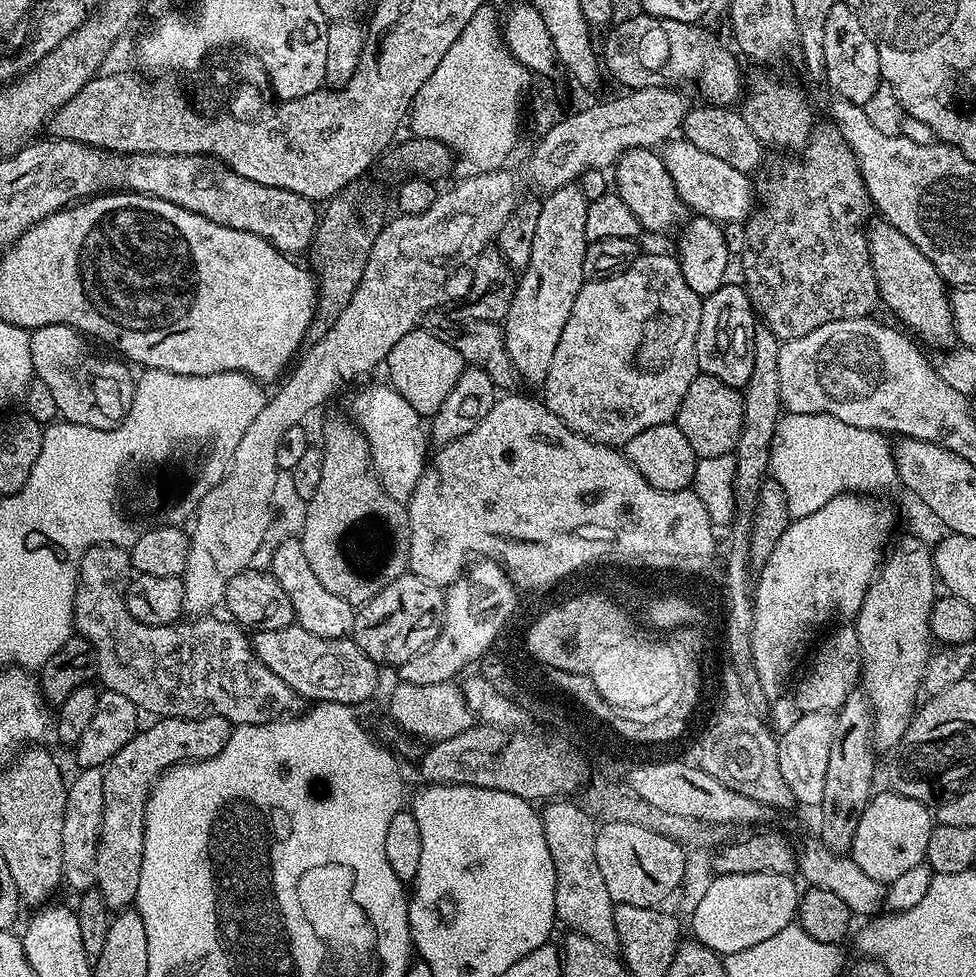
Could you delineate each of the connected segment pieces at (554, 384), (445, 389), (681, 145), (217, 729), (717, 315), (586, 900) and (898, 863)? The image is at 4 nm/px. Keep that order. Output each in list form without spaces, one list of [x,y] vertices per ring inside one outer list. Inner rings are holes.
[[[602,278],[588,280],[578,290],[578,298],[574,298],[574,310],[570,310],[570,318],[566,318],[562,338],[558,338],[558,350],[554,350],[554,359],[550,361],[550,370],[542,385],[542,403],[570,431],[596,443],[607,444],[608,447],[622,448],[636,434],[642,434],[642,430],[675,421],[676,412],[682,406],[682,398],[686,398],[686,394],[681,397],[680,394],[656,394],[656,390],[644,390],[646,378],[640,378],[636,370],[628,366],[634,342],[628,342],[628,330],[624,332],[624,320],[618,320],[620,310],[616,292],[618,280],[615,278],[610,288],[606,288],[606,278]]]
[[[417,326],[398,338],[398,342],[394,342],[386,361],[386,380],[395,392],[402,394],[402,398],[410,402],[410,406],[414,406],[421,418],[430,418],[440,409],[442,402],[446,402],[446,394],[454,390],[454,382],[458,382],[465,367],[464,359],[458,354],[458,350],[454,350],[454,346]]]
[[[683,138],[673,139],[662,155],[676,192],[695,215],[717,222],[747,221],[754,208],[754,184],[752,188],[748,181],[751,179],[745,173],[734,170],[734,166],[722,158],[714,158],[714,154],[706,154],[706,150],[698,150],[698,146]]]
[[[166,716],[151,721],[149,728],[141,727],[136,735],[107,763],[104,768],[102,794],[104,809],[102,810],[102,826],[98,842],[98,858],[96,859],[96,886],[100,896],[110,910],[124,910],[135,901],[138,894],[138,878],[142,874],[142,854],[144,853],[144,815],[146,802],[152,792],[152,785],[160,779],[162,773],[185,762],[203,762],[214,758],[223,748],[228,747],[233,725],[226,718],[217,716],[199,716],[193,720]]]
[[[726,282],[718,290],[703,297],[696,357],[703,375],[718,378],[718,382],[726,382],[726,386],[740,390],[754,370],[754,334],[758,327],[758,316],[747,287],[737,284]]]
[[[556,798],[545,803],[542,808],[546,846],[550,850],[550,858],[554,862],[556,875],[556,914],[559,923],[569,924],[574,932],[581,932],[591,942],[609,950],[619,949],[618,934],[614,930],[614,905],[610,898],[610,890],[606,890],[606,881],[602,878],[602,870],[598,870],[598,857],[594,855],[597,821],[578,803],[571,804],[571,799]]]
[[[894,790],[877,791],[859,815],[850,855],[862,874],[870,874],[870,878],[881,882],[891,882],[905,874],[906,870],[925,863],[933,827],[934,816],[929,805],[921,800],[899,796]]]

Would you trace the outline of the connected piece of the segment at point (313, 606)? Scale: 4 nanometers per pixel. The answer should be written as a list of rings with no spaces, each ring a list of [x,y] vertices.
[[[299,539],[284,540],[272,552],[272,576],[286,590],[286,598],[290,598],[290,606],[295,623],[310,634],[318,634],[318,638],[342,640],[352,635],[356,608],[350,602],[338,598],[338,594],[330,594],[326,586],[314,575],[310,561],[306,558],[306,550],[302,550]]]

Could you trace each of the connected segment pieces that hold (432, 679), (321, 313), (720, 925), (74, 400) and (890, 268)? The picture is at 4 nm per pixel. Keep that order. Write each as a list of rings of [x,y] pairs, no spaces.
[[[455,581],[449,585],[445,591],[440,635],[415,659],[399,665],[399,679],[412,685],[449,683],[456,678],[456,672],[486,653],[496,638],[505,631],[505,627],[500,624],[500,612],[492,612],[488,596],[492,596],[492,592],[484,592],[484,584],[458,584]]]
[[[353,183],[337,192],[323,205],[324,212],[322,208],[316,221],[316,235],[310,248],[316,282],[316,310],[308,327],[308,336],[313,341],[320,340],[331,330],[338,314],[346,310],[346,302],[354,298],[354,290],[358,290],[370,250],[386,223],[384,200],[379,190],[367,188],[362,183]]]
[[[773,872],[712,878],[692,912],[691,935],[721,957],[758,946],[758,942],[766,942],[766,938],[774,938],[778,930],[797,919],[802,892],[796,889],[794,881],[792,876]]]
[[[65,324],[35,329],[31,333],[32,371],[35,379],[50,386],[56,411],[67,423],[81,424],[83,428],[115,428],[132,404],[134,376],[128,373],[127,363],[103,360],[84,347],[84,343],[85,337]]]
[[[869,223],[866,235],[868,256],[872,260],[883,307],[888,307],[901,320],[899,323],[905,329],[913,328],[908,330],[915,333],[921,341],[926,340],[930,344],[953,343],[952,301],[946,292],[944,296],[945,280],[940,277],[930,258],[926,258],[926,254],[922,254],[922,250],[918,250],[910,238],[903,236],[893,224],[879,223]]]

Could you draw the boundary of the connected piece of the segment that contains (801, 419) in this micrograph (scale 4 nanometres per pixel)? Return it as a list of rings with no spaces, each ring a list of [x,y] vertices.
[[[826,414],[781,415],[773,434],[768,467],[771,479],[786,490],[793,518],[814,514],[814,510],[822,510],[826,502],[849,490],[876,494],[872,492],[884,492],[898,480],[892,444],[885,433],[850,426]]]

